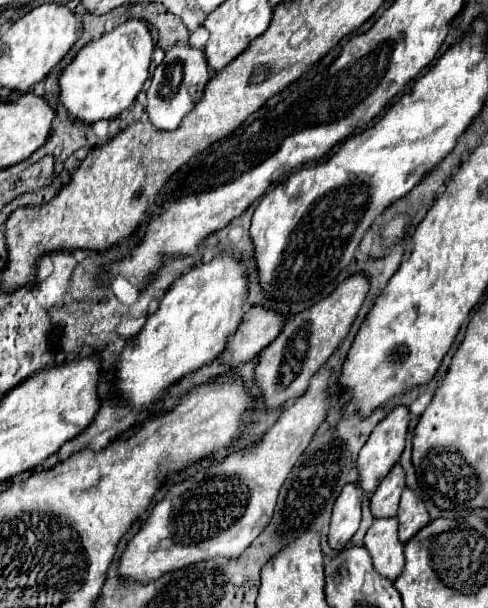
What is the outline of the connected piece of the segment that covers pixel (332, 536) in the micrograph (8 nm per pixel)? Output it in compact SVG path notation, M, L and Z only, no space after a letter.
M345 485L341 495L333 505L331 529L329 529L329 547L345 549L361 523L361 491L357 485Z

